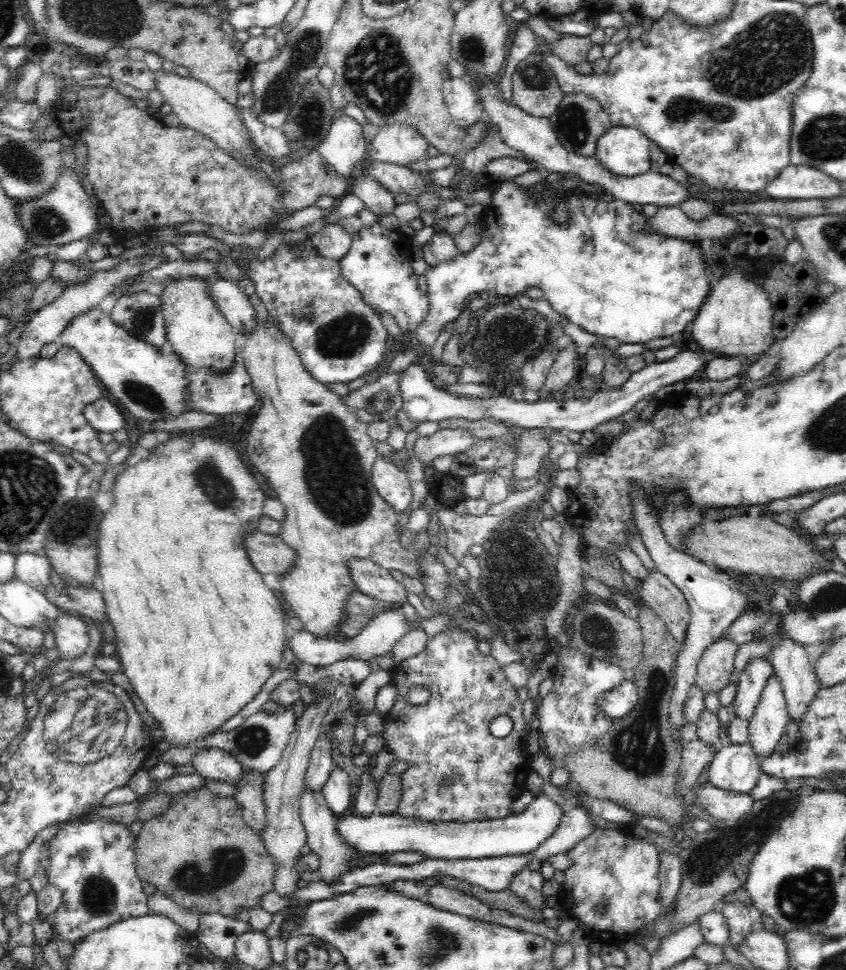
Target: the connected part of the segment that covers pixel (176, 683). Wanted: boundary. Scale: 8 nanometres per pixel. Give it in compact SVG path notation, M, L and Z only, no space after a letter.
M190 434L168 440L166 444L158 446L148 460L126 468L114 484L114 496L116 504L112 506L110 512L104 514L100 522L97 585L106 604L107 618L115 630L114 643L120 658L121 673L126 675L145 710L158 724L158 728L162 729L162 740L169 744L169 748L185 747L190 745L190 742L202 740L218 731L227 720L254 700L276 670L285 666L282 662L282 653L290 633L284 621L285 607L279 604L280 598L264 584L261 575L252 567L245 552L245 537L257 529L260 519L264 516L262 514L264 494L258 488L256 480L250 476L244 462L238 458L238 450L230 440L230 436Z

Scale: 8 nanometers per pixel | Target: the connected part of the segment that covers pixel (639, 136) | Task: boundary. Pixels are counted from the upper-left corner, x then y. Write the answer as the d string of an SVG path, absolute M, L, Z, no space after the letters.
M627 126L612 127L597 140L595 156L618 176L640 176L650 171L651 144L640 130Z

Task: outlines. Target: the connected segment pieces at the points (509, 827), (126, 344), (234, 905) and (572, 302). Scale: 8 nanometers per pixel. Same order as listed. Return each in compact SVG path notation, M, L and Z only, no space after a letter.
M543 792L530 803L521 814L496 820L475 820L470 822L425 821L397 814L383 815L375 812L372 816L346 814L337 822L335 830L341 838L361 852L384 854L384 852L420 852L428 859L470 860L516 856L536 850L546 842L564 818L564 808Z
M92 308L84 315L76 316L58 341L63 346L75 348L95 377L102 382L106 392L126 406L131 416L138 420L153 423L195 410L189 404L191 382L187 377L187 364L174 351L165 356L159 347L131 336L100 308Z
M204 787L200 790L174 794L171 803L172 806L168 808L168 812L161 813L157 817L152 817L150 822L146 821L135 838L135 871L138 878L142 882L148 882L148 884L154 886L160 895L164 895L164 897L170 899L172 903L176 903L176 905L184 907L193 913L218 913L224 916L234 917L236 910L242 908L242 906L247 906L250 910L256 907L256 904L259 904L260 896L272 891L272 878L274 878L275 868L274 858L268 855L262 838L252 832L248 824L244 823L243 813L235 799L232 797L222 798L212 793L208 787Z
M504 182L496 194L494 194L494 200L492 200L492 206L486 208L484 212L484 232L482 232L482 240L480 244L473 248L468 254L462 255L459 253L454 260L444 261L443 263L436 264L435 267L428 267L423 274L427 280L427 297L429 302L429 312L427 323L424 326L418 328L418 332L415 332L418 336L418 344L422 348L422 354L430 360L430 370L436 378L442 384L451 385L458 383L458 379L461 375L462 366L448 366L441 361L436 361L432 355L432 347L441 334L443 324L446 322L462 322L462 308L464 300L468 298L468 294L477 292L479 295L490 296L491 298L501 298L503 296L514 297L522 294L522 290L528 288L528 286L538 286L543 292L543 296L548 299L554 312L562 314L565 318L578 326L581 326L586 332L599 337L616 338L618 342L622 344L648 344L654 340L667 337L678 337L680 334L686 332L688 324L695 319L701 304L711 291L712 279L708 278L707 270L708 266L701 253L701 247L698 243L689 243L680 239L674 239L674 237L668 237L666 235L648 235L644 231L646 226L646 217L644 217L638 207L627 204L622 200L614 200L614 202L602 202L602 200L590 200L590 198L584 198L582 194L578 192L572 192L568 190L568 208L571 214L571 223L567 227L560 227L550 214L552 214L552 202L550 202L550 196L542 196L538 200L530 200L526 198L524 190L520 190L516 184L512 182Z

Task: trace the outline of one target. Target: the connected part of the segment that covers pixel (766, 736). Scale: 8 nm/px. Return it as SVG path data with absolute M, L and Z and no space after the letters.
M773 672L762 688L754 716L749 720L748 742L757 756L770 756L790 722L780 679Z

